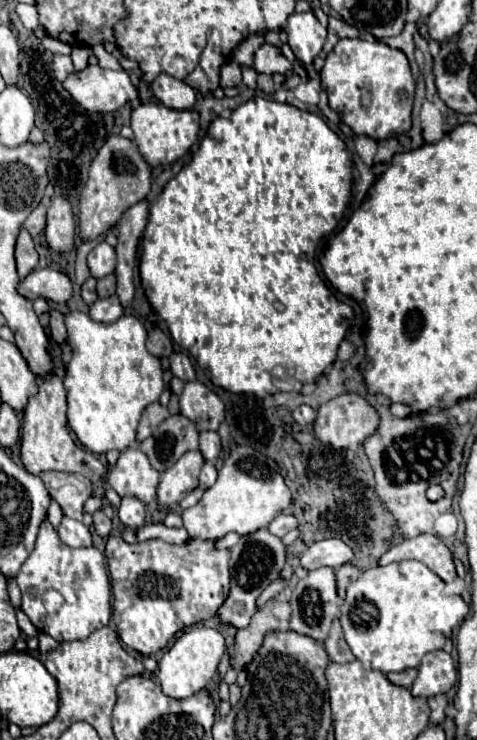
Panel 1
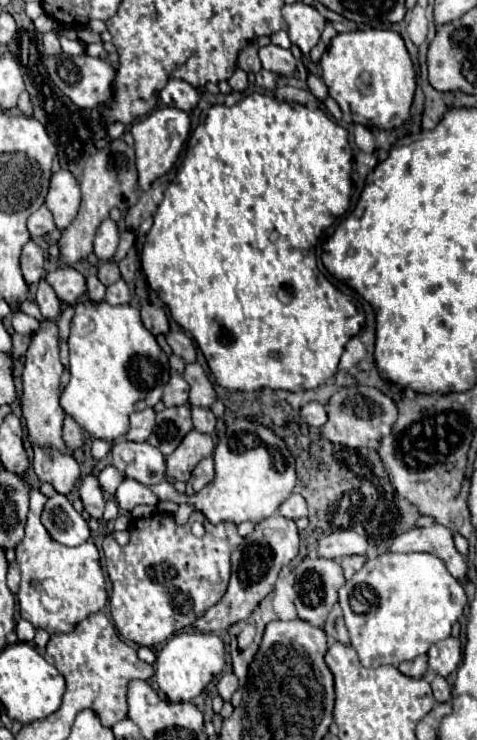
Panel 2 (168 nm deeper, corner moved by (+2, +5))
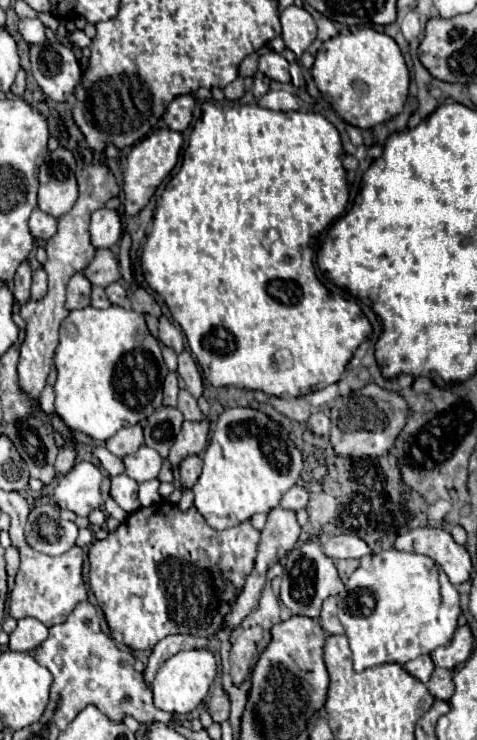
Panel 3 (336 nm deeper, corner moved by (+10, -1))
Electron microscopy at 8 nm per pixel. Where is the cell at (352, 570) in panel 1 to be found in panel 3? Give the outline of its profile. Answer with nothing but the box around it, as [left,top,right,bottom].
[335,560,359,580]

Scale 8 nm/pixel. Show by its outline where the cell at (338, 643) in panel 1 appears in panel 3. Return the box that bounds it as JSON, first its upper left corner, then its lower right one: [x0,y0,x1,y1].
[319,596,345,634]

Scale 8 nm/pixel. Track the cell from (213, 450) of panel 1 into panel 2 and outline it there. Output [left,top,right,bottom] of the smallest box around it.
[191,406,217,434]

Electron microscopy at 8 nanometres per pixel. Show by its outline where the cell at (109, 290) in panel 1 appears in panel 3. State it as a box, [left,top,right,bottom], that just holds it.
[85,248,121,286]

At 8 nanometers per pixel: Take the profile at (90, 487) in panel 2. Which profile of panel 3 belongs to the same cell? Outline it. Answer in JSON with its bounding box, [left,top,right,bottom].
[53,460,103,516]

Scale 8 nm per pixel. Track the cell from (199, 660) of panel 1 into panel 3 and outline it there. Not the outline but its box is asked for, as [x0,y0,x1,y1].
[153,650,217,716]

